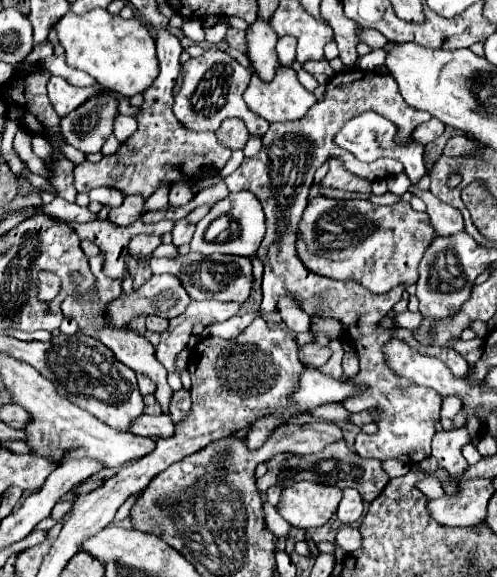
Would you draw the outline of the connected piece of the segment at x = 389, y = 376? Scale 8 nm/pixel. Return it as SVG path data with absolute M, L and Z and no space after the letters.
M350 69L336 73L328 85L324 97L306 113L304 119L300 121L290 121L290 123L272 123L268 133L262 137L262 149L254 157L246 157L240 167L224 179L226 187L232 191L252 191L258 201L262 203L264 215L266 215L266 235L264 241L258 249L258 257L264 263L264 281L262 281L262 291L264 291L264 301L262 309L264 311L276 311L276 301L282 295L294 297L302 309L310 315L322 313L322 317L334 317L338 319L346 333L348 333L348 343L358 351L360 355L360 373L350 379L350 383L370 383L370 391L366 395L358 395L358 399L346 399L344 407L348 411L380 411L378 417L374 419L378 431L368 435L368 433L358 433L356 437L356 453L360 457L374 457L374 459L398 459L404 465L416 465L422 459L430 457L430 443L436 433L436 421L440 419L440 405L442 397L438 391L430 387L420 387L420 385L406 385L404 379L396 377L394 371L388 367L382 345L390 339L400 339L404 343L412 341L412 333L404 329L390 329L382 331L378 329L378 321L394 307L396 301L400 301L404 293L404 285L394 287L388 293L376 295L368 289L364 289L356 281L336 281L328 279L322 275L314 275L312 271L306 271L302 267L302 261L296 255L296 235L298 235L298 219L302 217L302 211L306 209L308 201L308 191L312 187L312 177L314 171L326 163L328 159L340 159L344 163L344 169L352 175L358 175L368 181L378 181L378 179L388 179L396 173L400 173L404 167L400 161L394 159L378 159L374 163L362 163L354 159L354 155L342 151L332 143L332 137L344 125L348 119L354 115L366 111L366 109L376 109L382 117L396 123L398 132L396 142L403 144L418 127L420 123L428 121L430 115L416 111L406 105L402 99L398 85L390 73L370 73L362 69Z

